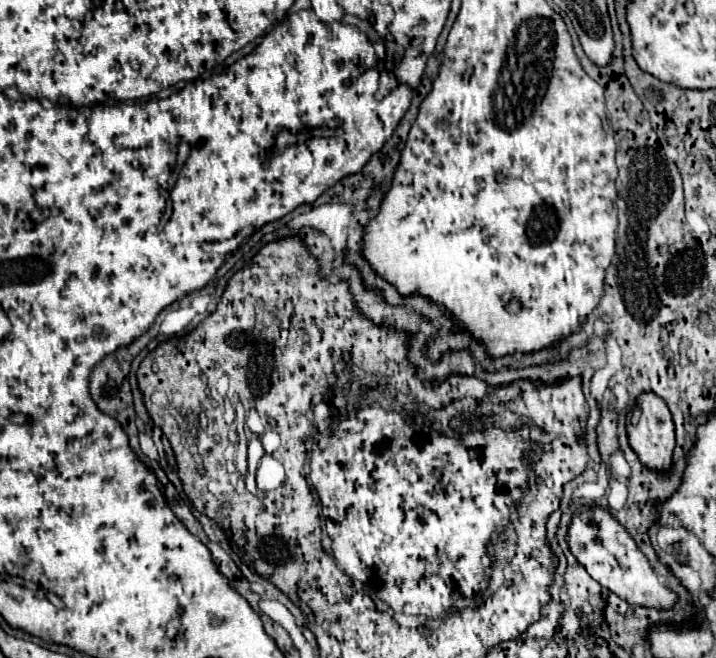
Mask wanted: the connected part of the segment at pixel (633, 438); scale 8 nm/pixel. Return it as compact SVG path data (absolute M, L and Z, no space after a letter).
M644 393L636 401L636 409L632 413L636 413L636 417L634 419L632 419L632 415L628 417L630 447L636 451L636 455L640 457L644 467L658 471L658 473L668 473L672 469L672 453L676 447L674 421L672 421L672 415L668 411L668 405L660 397Z

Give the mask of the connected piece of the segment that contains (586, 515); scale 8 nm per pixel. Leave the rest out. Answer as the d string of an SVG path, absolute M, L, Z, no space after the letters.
M584 507L582 511L578 511L568 531L568 545L574 557L602 587L610 589L630 605L652 609L672 609L676 605L678 595L666 583L662 583L628 531L624 531L624 527L620 527L620 523L608 511L600 507Z

